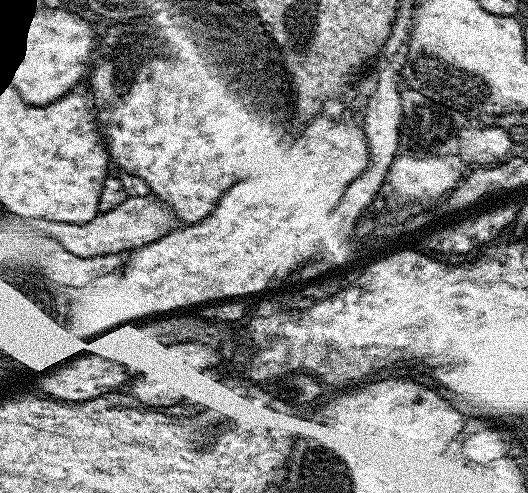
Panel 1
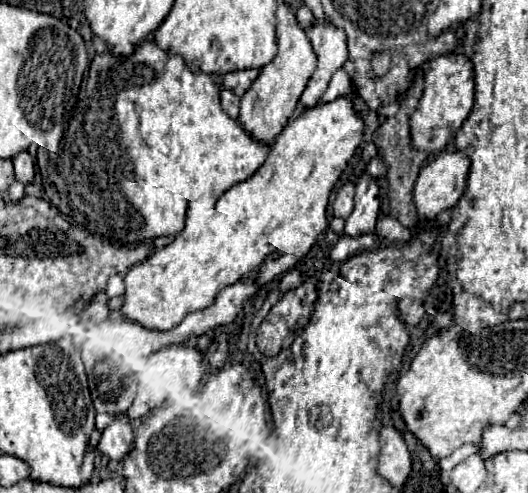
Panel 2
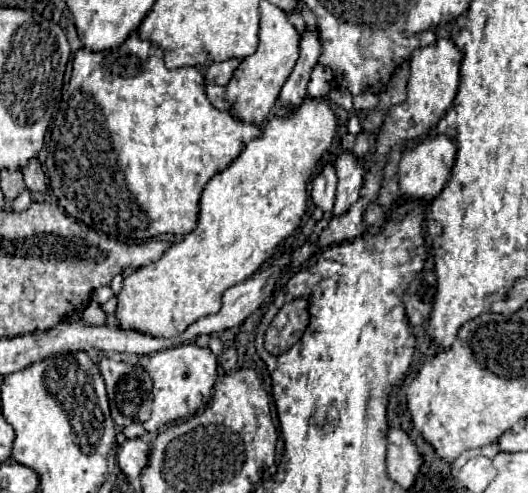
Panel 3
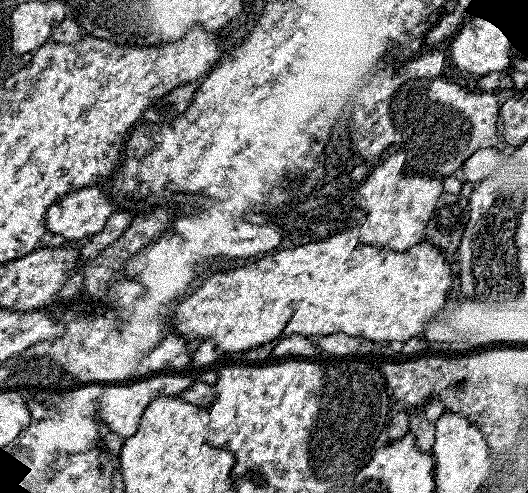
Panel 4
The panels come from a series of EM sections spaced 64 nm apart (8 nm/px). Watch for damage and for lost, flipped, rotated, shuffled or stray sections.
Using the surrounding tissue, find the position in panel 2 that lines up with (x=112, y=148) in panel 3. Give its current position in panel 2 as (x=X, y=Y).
(x=129, y=157)

